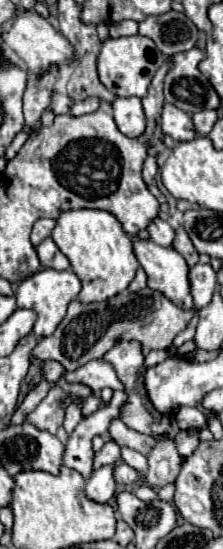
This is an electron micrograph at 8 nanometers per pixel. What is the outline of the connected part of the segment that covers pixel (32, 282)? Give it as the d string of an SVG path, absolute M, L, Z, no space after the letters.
M42 269L30 277L26 277L18 291L16 291L16 299L18 299L18 307L26 307L36 311L38 319L34 323L34 335L38 337L48 337L50 333L54 333L54 329L58 327L58 323L62 321L62 317L66 315L66 307L70 301L76 299L80 291L80 281L74 275L74 271L54 271L54 269Z

